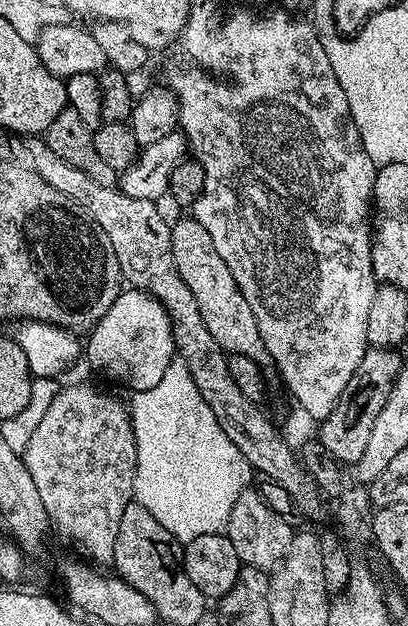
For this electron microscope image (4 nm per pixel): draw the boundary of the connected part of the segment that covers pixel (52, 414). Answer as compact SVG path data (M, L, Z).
M69 384L62 387L55 394L55 398L51 402L51 406L47 408L47 414L43 414L43 418L39 422L35 434L31 434L31 442L27 442L23 459L27 470L31 474L31 479L35 481L35 487L39 489L39 498L43 498L43 506L47 506L47 514L51 521L52 527L57 528L78 548L80 555L86 561L92 562L97 566L109 566L113 563L113 555L115 554L115 538L119 535L119 522L123 518L123 510L127 510L127 506L133 500L133 475L135 474L135 466L137 465L137 447L135 446L135 434L133 433L133 417L130 409L121 400L116 400L113 396L108 396L105 392L100 392L97 388L92 388L89 384Z

